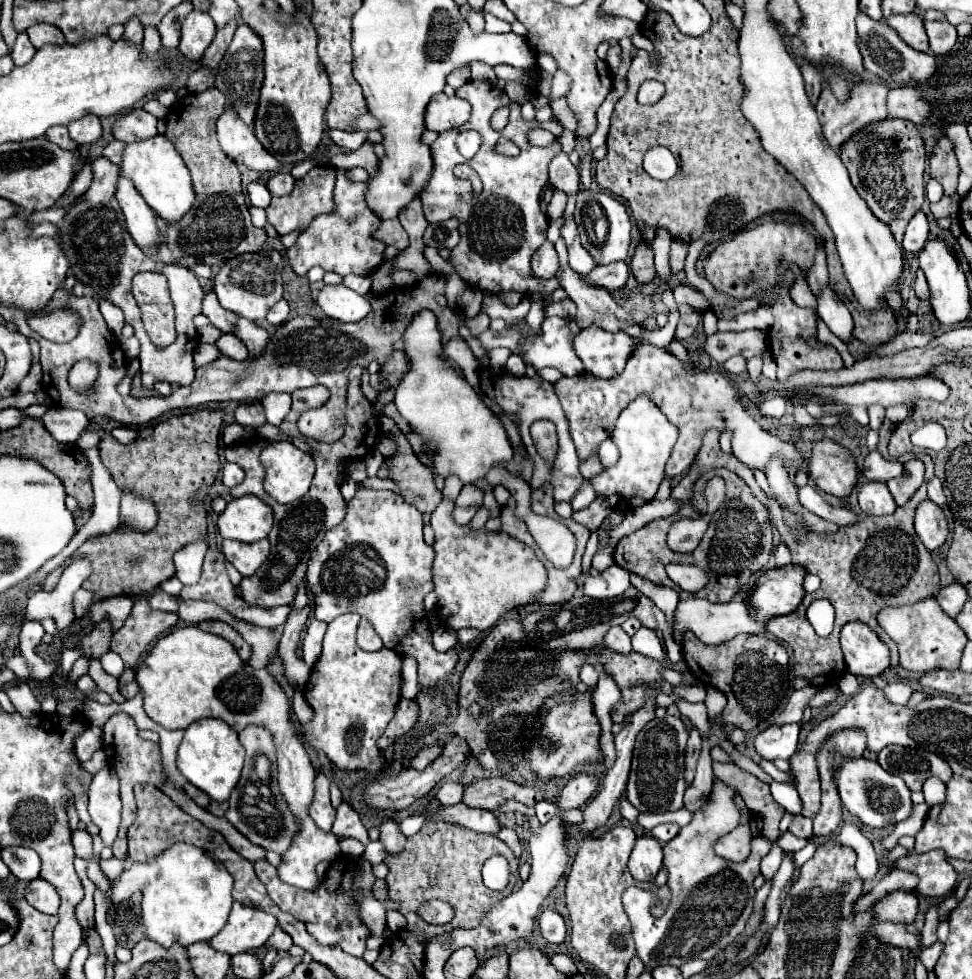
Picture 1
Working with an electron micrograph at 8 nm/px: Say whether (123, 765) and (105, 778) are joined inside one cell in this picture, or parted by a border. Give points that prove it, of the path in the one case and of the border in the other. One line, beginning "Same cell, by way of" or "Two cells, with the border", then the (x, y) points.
Two cells, with the border (107, 766), (110, 766), (112, 771), (116, 772), (119, 779), (119, 794), (121, 797), (121, 823), (116, 840), (111, 847)

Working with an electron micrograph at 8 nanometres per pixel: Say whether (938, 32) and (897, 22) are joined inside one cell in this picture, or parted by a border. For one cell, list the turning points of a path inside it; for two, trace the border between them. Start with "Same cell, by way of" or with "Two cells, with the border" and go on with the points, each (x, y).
Two cells, with the border (925, 22), (924, 27), (927, 36), (929, 37), (930, 52)

